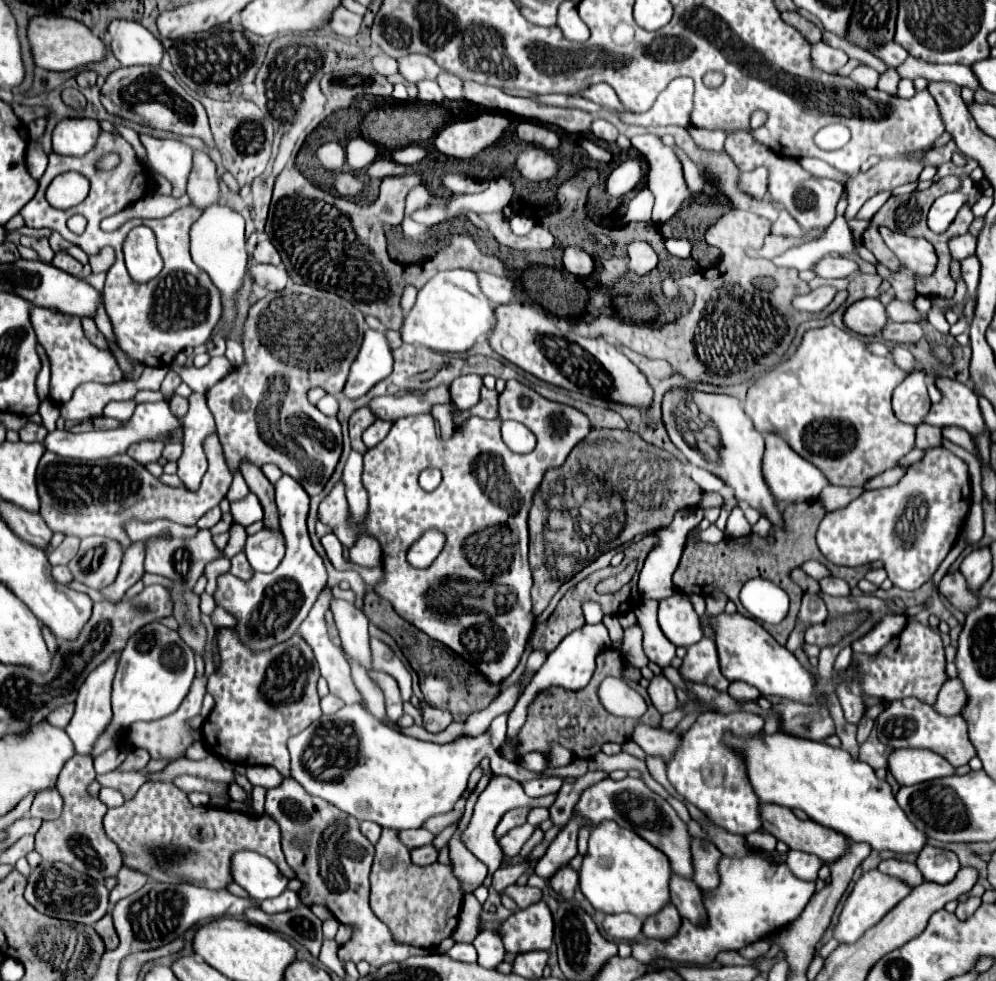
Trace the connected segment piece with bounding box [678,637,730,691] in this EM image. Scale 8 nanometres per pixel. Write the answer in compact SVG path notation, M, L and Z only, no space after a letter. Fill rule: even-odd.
M702 637L700 643L688 647L678 671L684 679L692 679L692 683L708 683L710 687L716 687L716 691L726 691L730 685L730 681L720 673L716 645L708 637Z

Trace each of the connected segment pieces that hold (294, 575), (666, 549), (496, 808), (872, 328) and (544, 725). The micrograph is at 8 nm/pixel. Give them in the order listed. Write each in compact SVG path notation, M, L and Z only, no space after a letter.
M282 475L276 483L276 505L280 511L280 527L286 537L286 557L272 573L254 573L250 581L236 579L230 573L218 575L214 601L224 607L228 613L236 615L238 639L252 647L252 651L266 651L276 643L284 643L290 639L300 623L306 619L308 611L316 603L320 591L326 585L326 567L322 557L312 547L306 519L308 519L308 503L310 497L302 489L302 485L290 475Z
M700 507L688 509L688 511L678 511L676 517L674 517L674 521L658 531L660 543L650 551L650 555L646 557L644 567L642 567L642 571L639 573L638 589L641 592L642 598L662 601L662 599L668 597L668 595L674 595L672 575L682 556L684 543L686 543L686 533L688 533L690 529L694 529L694 527L702 521L702 517L704 517L704 515L702 515L702 509L700 509Z
M496 775L490 785L480 793L478 801L476 801L476 807L474 807L474 815L466 827L466 831L462 833L462 841L464 845L488 867L490 873L494 873L502 865L504 861L504 855L502 855L502 849L500 849L500 843L498 839L494 837L494 827L498 825L498 821L502 819L502 815L510 809L516 809L516 807L550 807L554 803L554 797L556 795L546 795L546 797L540 797L540 799L532 799L524 793L522 785L506 775Z
M860 299L852 303L844 315L844 325L858 335L878 335L888 323L888 315L884 305L878 299Z
M606 649L596 658L596 669L593 677L586 689L582 691L566 691L564 687L550 687L542 691L536 701L528 709L528 719L518 735L516 743L506 743L500 751L502 757L510 761L518 761L524 753L528 751L540 751L540 753L550 753L552 745L562 745L566 747L574 757L582 759L592 759L602 743L614 741L614 743L624 743L632 739L632 727L636 727L636 719L622 719L614 717L604 711L604 707L598 701L598 687L606 677L620 677L624 669L624 663L616 651Z

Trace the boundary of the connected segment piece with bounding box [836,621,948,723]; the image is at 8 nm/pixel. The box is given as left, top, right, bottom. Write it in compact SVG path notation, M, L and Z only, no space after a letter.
M908 621L908 625L902 629L900 635L896 635L880 653L876 655L854 655L852 657L860 669L864 671L864 677L860 681L852 683L840 683L836 687L836 693L840 697L844 717L848 723L858 723L864 713L864 695L872 695L880 701L894 701L894 699L906 699L916 697L924 703L934 703L940 687L948 681L946 675L946 659L944 659L944 647L940 635L924 627L920 623Z

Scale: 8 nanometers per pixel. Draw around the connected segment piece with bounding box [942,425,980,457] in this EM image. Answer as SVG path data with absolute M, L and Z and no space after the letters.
M948 425L948 427L942 427L942 435L944 435L946 439L950 439L950 441L958 443L960 447L968 449L968 451L970 451L970 453L974 453L976 457L980 457L978 449L974 449L974 447L976 447L976 443L974 443L974 439L970 437L970 433L968 433L966 429L956 427L956 425Z

